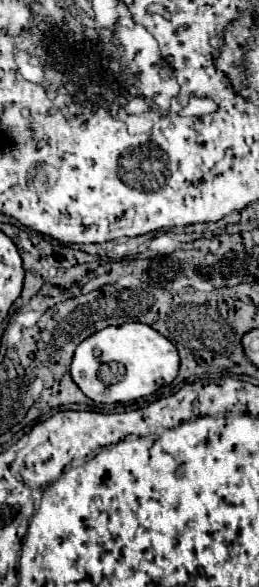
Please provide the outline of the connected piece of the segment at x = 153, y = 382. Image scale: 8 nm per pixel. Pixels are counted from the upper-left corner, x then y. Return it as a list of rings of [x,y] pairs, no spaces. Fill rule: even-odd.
[[[129,322],[123,326],[109,326],[83,340],[71,364],[71,376],[85,396],[95,402],[131,402],[153,394],[165,384],[171,384],[179,372],[177,348],[141,322]],[[93,348],[101,348],[101,362],[93,358]]]

